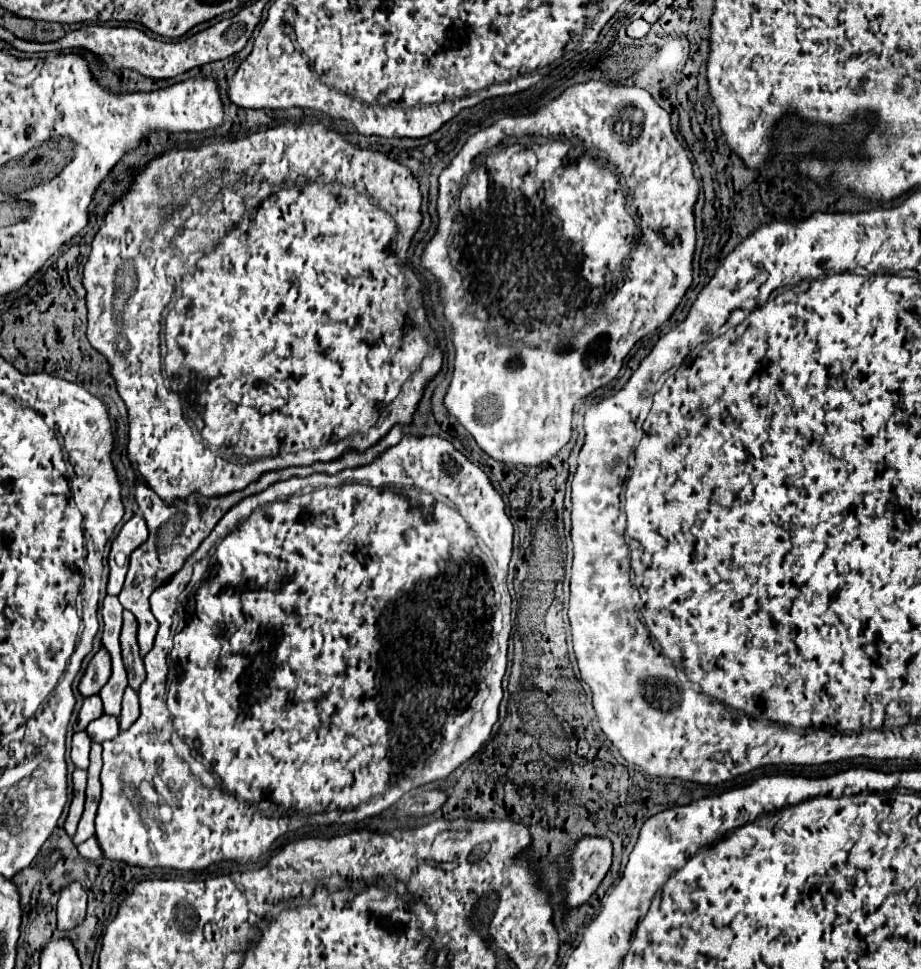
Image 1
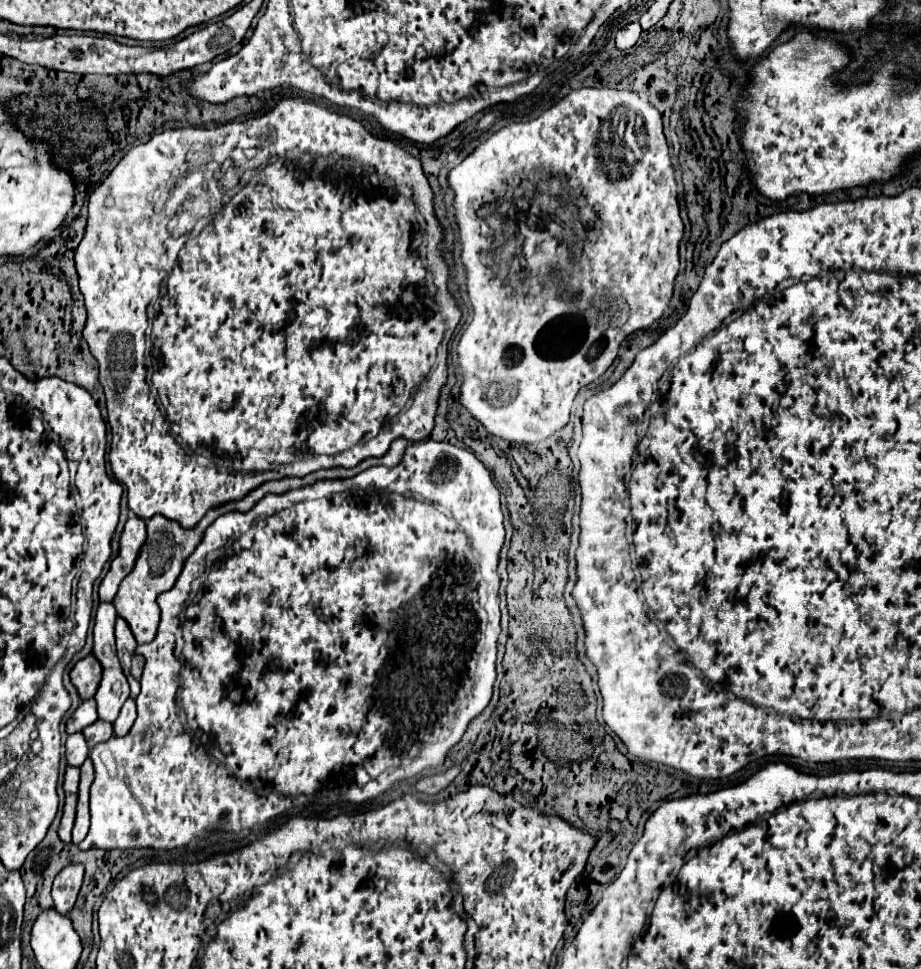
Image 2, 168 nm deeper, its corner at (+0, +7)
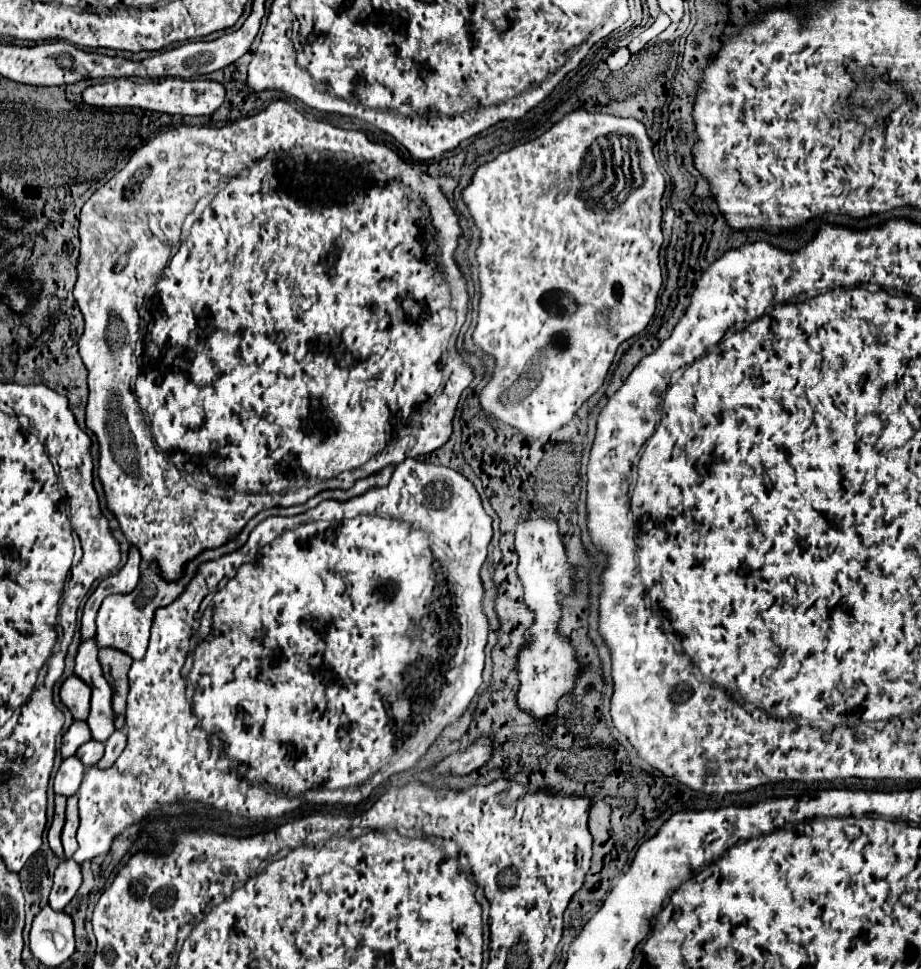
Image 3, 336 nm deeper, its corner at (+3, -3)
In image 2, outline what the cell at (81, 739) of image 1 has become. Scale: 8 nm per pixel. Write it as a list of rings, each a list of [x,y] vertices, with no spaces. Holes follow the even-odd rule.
[[[80,732],[68,736],[68,740],[66,740],[66,762],[68,762],[68,766],[80,768],[86,758],[88,758],[88,746],[86,746],[84,736]]]

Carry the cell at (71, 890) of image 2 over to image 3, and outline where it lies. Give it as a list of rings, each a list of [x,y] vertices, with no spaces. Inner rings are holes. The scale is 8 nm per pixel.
[[[69,858],[55,870],[55,884],[49,894],[49,906],[53,910],[63,910],[77,894],[79,886],[81,886],[81,868],[73,858]]]

